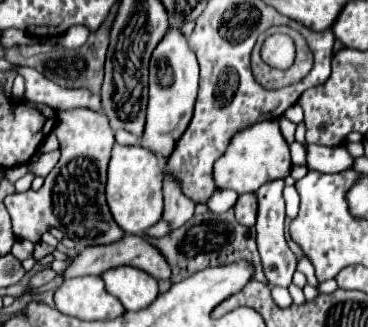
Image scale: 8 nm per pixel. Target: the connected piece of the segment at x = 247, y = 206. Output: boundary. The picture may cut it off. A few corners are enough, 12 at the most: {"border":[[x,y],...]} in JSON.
{"border":[[242,194],[234,206],[240,224],[256,224],[256,196]]}

